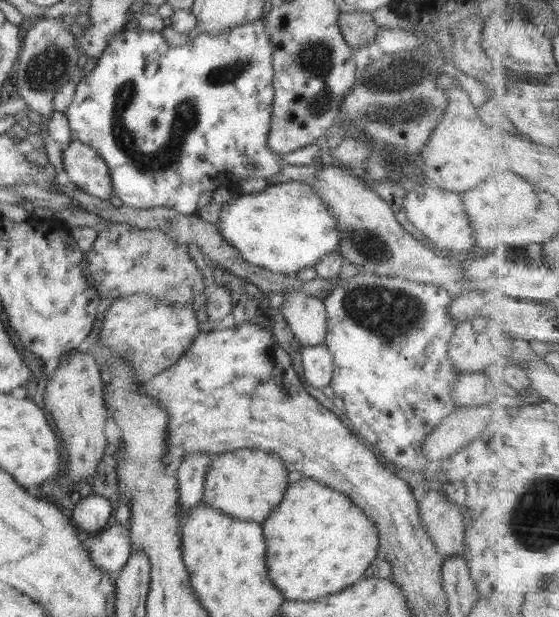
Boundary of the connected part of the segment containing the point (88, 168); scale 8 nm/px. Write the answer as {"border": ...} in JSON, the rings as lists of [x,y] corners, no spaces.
{"border":[[[70,140],[68,147],[62,150],[63,173],[62,176],[72,182],[82,191],[94,197],[108,200],[112,191],[112,180],[106,162],[85,143],[78,140]]]}

